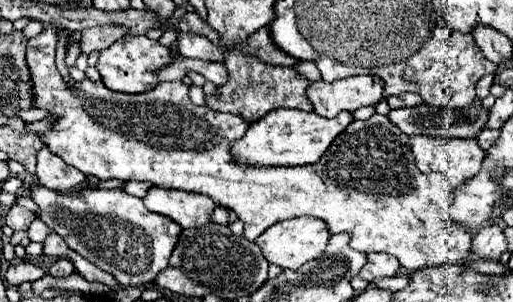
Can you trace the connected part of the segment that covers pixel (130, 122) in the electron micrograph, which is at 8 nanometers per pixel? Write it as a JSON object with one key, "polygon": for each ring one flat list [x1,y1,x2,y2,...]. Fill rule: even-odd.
{"polygon":[[45,27,37,37,29,39,27,63,31,77,35,81,35,107,51,111,57,123,43,133,43,143,65,163,73,165,85,175,95,175,97,179,119,179,119,181,147,181,153,187,183,189,191,193,209,195,217,205,223,205,237,213,245,223,245,237,255,241,267,227,293,219,293,217,317,217,323,219,331,233,349,233,351,247,361,253,383,251,399,259,407,271,417,271,433,265,453,265,465,263,471,251,471,233,467,227,455,227,447,219,447,209,455,197,455,187,447,183,445,175,421,173,415,165,409,137,399,131,389,117,375,113,365,121,353,121,335,143,325,151,323,159,313,165,299,167,253,167,241,165,231,155,231,143,241,139,249,121,235,113,221,113,209,105,193,105,189,99,189,87,183,81,159,83,151,91,143,93,119,93,107,89,101,81,75,83,71,89,65,85,63,77,55,67,55,45,57,33]]}

